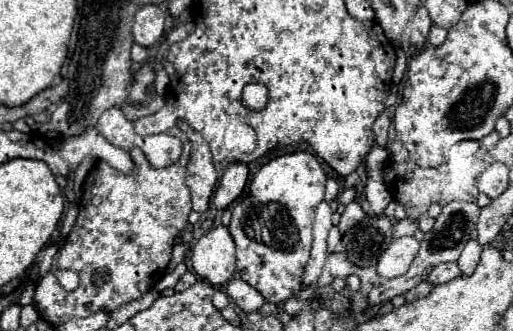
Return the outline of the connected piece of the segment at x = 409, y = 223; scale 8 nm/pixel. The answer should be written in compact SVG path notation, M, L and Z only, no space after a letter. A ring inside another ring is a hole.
M401 220L395 224L393 230L393 238L403 238L403 236L413 236L413 232L417 230L417 222L415 220Z

